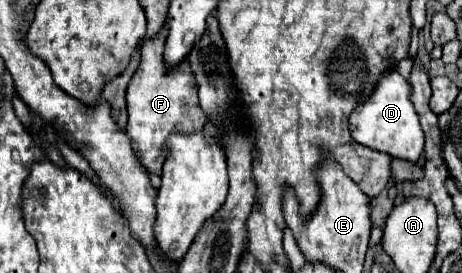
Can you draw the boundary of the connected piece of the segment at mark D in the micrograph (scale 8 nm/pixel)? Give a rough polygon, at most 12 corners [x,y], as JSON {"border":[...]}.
{"border":[[397,71],[355,107],[361,145],[417,163],[425,133]]}

